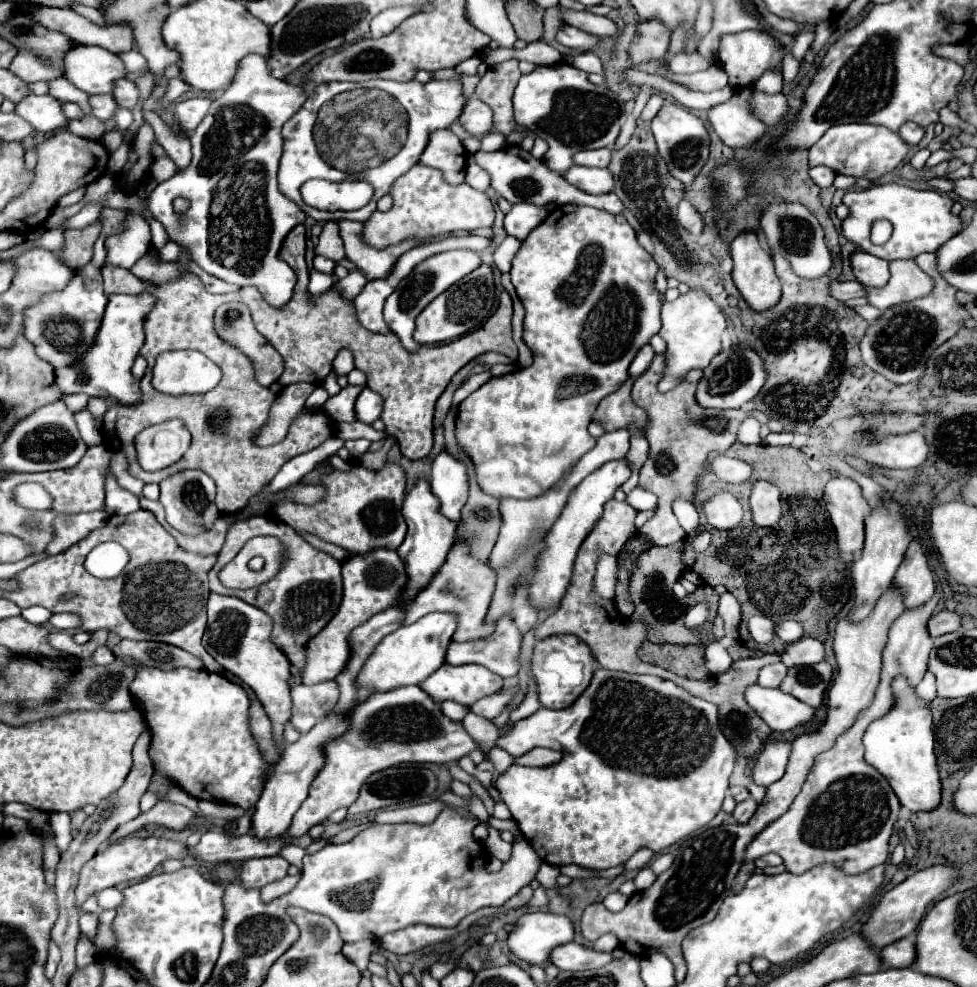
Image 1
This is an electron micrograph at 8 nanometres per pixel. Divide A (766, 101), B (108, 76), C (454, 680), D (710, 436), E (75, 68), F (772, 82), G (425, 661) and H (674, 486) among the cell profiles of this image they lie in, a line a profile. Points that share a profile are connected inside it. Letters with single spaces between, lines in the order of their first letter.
A
B E
C
D H
F
G

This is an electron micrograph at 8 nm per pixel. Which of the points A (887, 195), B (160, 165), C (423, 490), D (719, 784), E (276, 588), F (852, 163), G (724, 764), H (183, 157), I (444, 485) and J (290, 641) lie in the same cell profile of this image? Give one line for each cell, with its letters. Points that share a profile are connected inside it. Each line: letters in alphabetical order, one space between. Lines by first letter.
A
B
C
D G
E J
F
H
I

